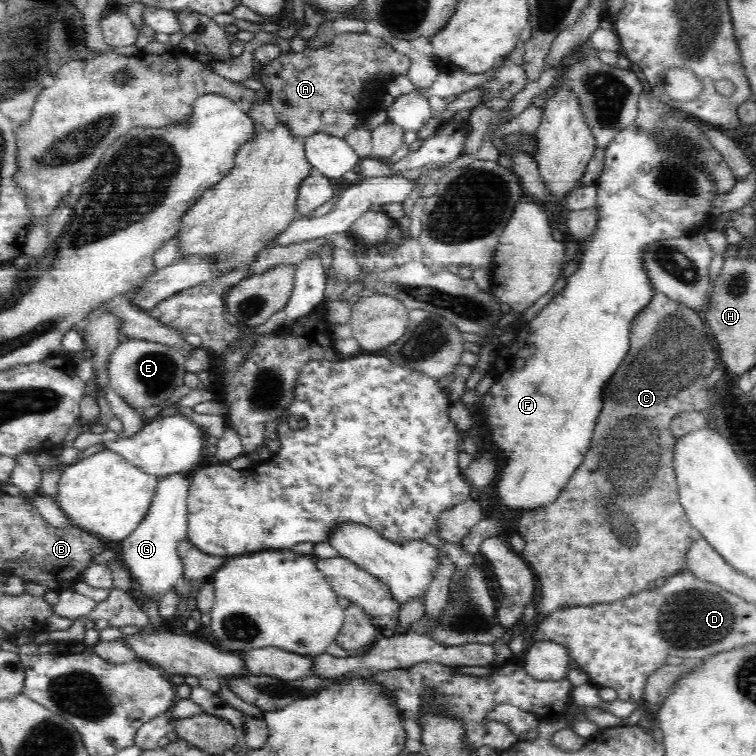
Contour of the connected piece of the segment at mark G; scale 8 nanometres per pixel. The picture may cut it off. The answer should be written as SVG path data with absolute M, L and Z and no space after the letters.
M182 471L161 477L146 516L121 542L122 561L120 562L130 571L130 575L136 581L134 598L140 605L146 598L153 598L160 593L164 596L168 591L174 590L174 586L184 579L184 567L177 553L177 544L182 540L187 540L190 484L191 478L188 478L188 474L182 474Z

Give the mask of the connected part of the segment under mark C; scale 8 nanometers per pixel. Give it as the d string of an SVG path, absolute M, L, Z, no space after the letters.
M656 290L632 321L628 355L605 386L605 404L582 464L552 505L538 513L522 514L514 528L526 543L520 556L539 580L540 598L535 607L542 614L549 615L567 604L614 602L644 590L652 580L685 568L689 548L701 534L688 522L679 501L674 468L676 438L668 426L677 414L704 412L710 404L710 394L706 398L702 382L719 364L708 334L700 314Z

